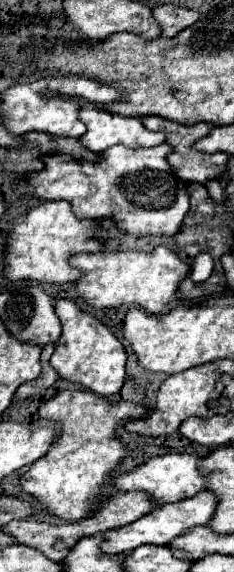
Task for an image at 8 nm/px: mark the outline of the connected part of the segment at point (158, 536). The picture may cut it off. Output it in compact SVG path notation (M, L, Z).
M202 490L196 496L182 500L182 502L172 502L172 504L164 504L160 508L154 508L154 512L142 516L140 520L126 524L122 528L116 530L108 530L104 534L104 542L102 542L102 550L104 552L112 552L112 554L124 554L124 552L132 552L134 548L142 546L142 544L156 544L156 546L166 546L172 542L172 538L182 536L184 532L188 532L194 526L206 526L218 506L218 498L214 492L210 490Z

